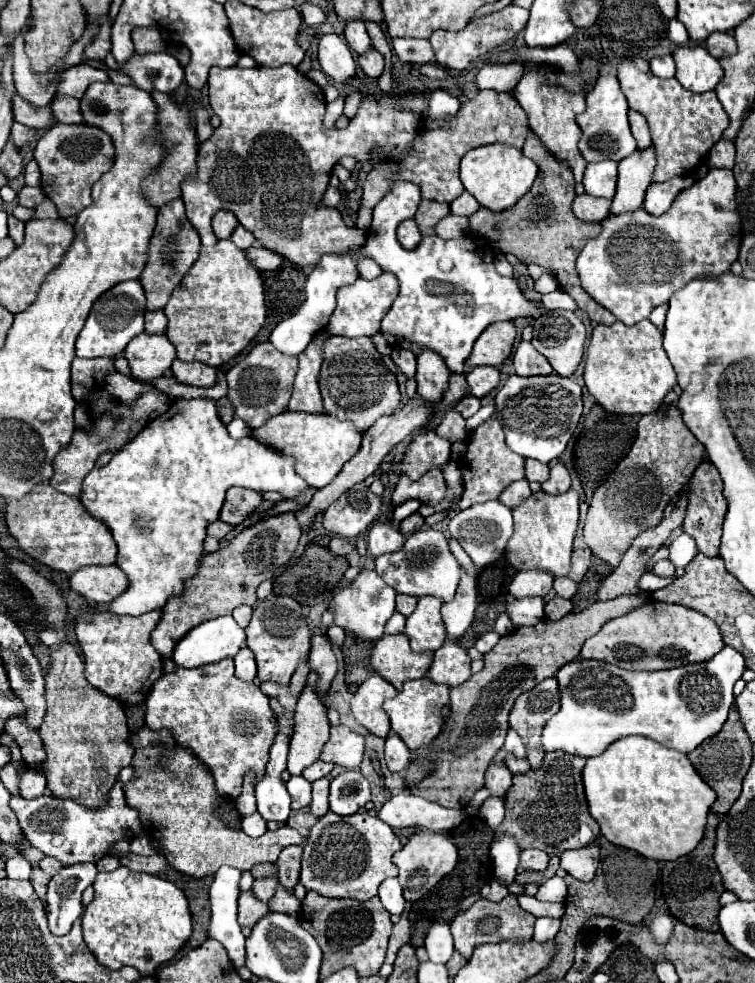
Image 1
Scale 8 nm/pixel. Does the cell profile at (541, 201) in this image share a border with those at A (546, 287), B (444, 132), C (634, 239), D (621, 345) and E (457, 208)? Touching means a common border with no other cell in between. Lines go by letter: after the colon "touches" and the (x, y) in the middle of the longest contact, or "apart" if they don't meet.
A: touches (554, 274)
B: touches (525, 139)
C: touches (581, 283)
D: touches (607, 324)
E: touches (474, 212)

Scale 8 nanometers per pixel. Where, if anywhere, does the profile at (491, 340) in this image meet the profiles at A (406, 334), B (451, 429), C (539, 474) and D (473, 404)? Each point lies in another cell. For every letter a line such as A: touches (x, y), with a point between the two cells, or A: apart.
A: touches (479, 335)
B: apart
C: apart
D: apart

